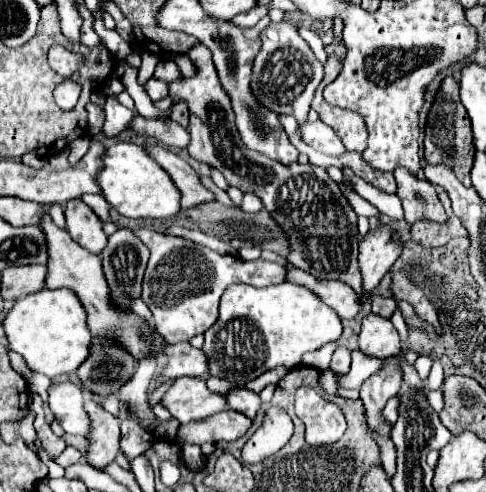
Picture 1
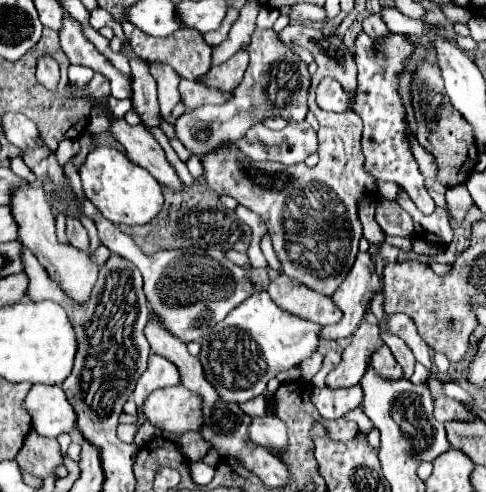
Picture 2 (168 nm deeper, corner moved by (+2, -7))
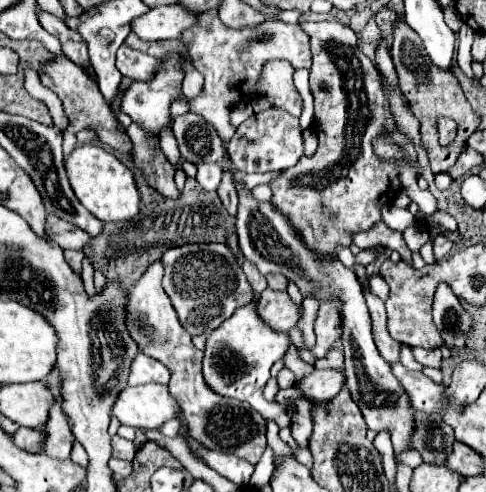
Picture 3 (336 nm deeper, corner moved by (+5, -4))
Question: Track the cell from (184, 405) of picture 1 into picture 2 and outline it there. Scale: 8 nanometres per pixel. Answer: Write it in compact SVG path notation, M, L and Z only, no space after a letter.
M177 384L151 392L141 406L147 422L163 432L183 434L199 430L203 424L201 400L185 386Z

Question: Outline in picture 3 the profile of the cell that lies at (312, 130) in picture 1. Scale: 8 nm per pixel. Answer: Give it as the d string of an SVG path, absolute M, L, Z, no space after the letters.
M276 107L254 113L236 129L234 137L228 141L228 155L232 167L244 173L280 171L296 165L296 161L304 155L304 137L298 117Z

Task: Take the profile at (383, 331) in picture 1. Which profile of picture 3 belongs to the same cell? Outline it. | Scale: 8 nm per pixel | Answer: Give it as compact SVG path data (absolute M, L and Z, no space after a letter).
M344 367L340 369L324 369L324 371L314 371L308 377L302 379L300 391L306 399L332 399L340 389L344 387Z

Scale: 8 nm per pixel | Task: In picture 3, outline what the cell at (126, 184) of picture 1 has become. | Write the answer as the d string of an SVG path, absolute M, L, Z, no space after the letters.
M84 143L76 145L64 165L78 201L100 221L128 221L140 213L140 191L134 173L116 155L104 151L100 145Z

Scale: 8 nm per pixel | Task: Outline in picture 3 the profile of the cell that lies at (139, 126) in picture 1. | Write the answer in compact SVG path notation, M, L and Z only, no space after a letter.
M200 163L198 173L196 173L196 181L200 183L202 189L216 191L216 187L220 183L220 173L222 173L222 169L216 163Z

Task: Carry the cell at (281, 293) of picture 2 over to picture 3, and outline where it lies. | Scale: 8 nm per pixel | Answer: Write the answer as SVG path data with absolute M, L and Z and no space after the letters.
M270 287L258 295L258 311L268 325L280 331L290 331L304 313L302 305L294 303L286 291L274 291Z

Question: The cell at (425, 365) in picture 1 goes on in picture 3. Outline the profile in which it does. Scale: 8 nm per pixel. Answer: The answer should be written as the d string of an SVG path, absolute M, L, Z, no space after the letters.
M400 347L400 363L406 367L406 369L414 369L414 371L422 371L422 365L418 361L414 361L410 349L404 349Z

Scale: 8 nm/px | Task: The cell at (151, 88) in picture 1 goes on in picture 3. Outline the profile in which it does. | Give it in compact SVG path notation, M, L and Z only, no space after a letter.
M166 125L166 127L162 129L162 133L160 133L160 145L162 145L166 157L170 159L170 163L176 165L176 167L180 167L180 151L178 151L176 137L174 137L170 125Z

